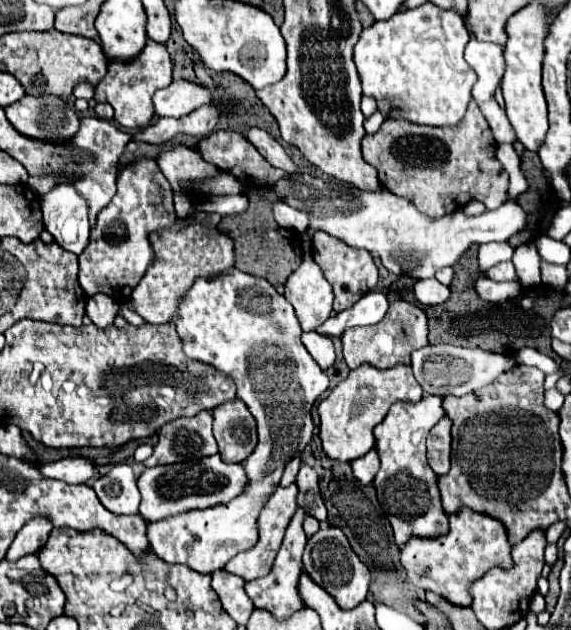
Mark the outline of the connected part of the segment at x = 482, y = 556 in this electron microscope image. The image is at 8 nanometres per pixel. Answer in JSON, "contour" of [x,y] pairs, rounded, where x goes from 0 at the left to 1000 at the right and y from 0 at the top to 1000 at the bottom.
{"contour":[[[809,806],[788,819],[788,844],[781,851],[760,857],[715,860],[704,870],[701,892],[711,905],[715,921],[725,930],[757,937],[799,962],[823,962],[827,949],[820,943],[820,930],[834,917],[848,914],[865,898],[879,898],[879,902],[897,898],[893,863],[879,829],[837,816],[823,806]]]}

